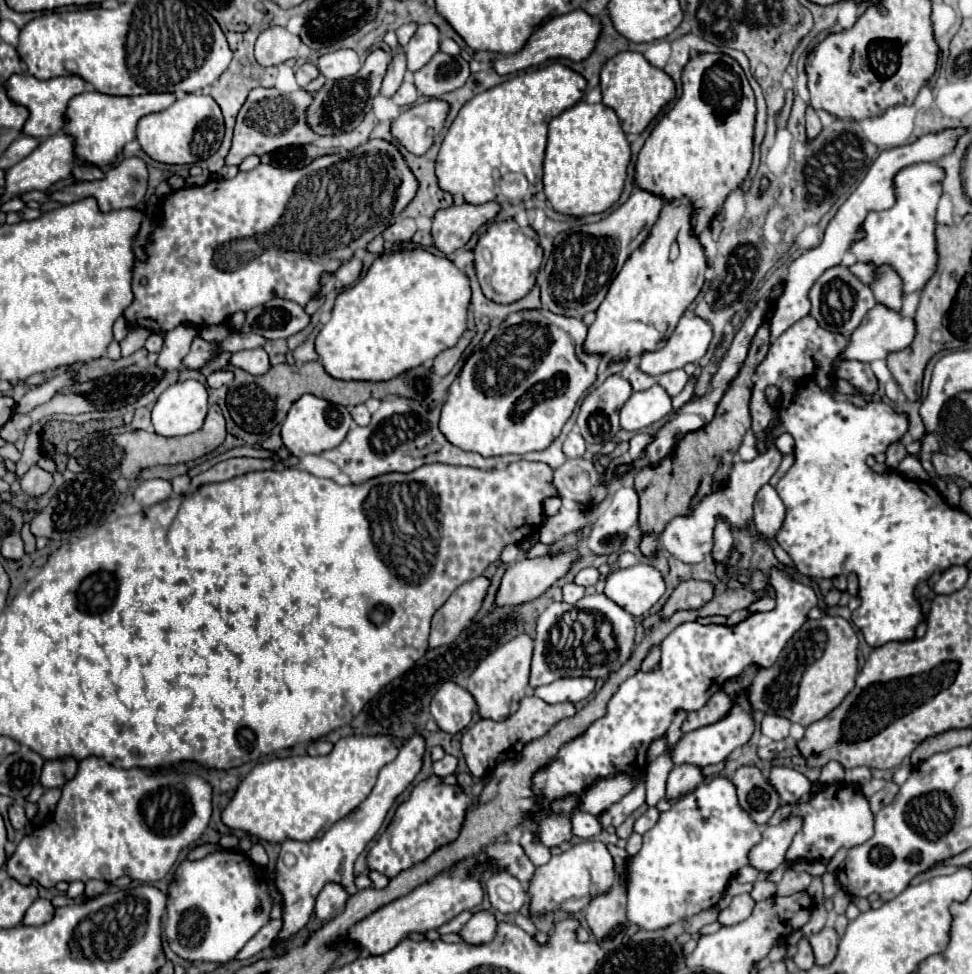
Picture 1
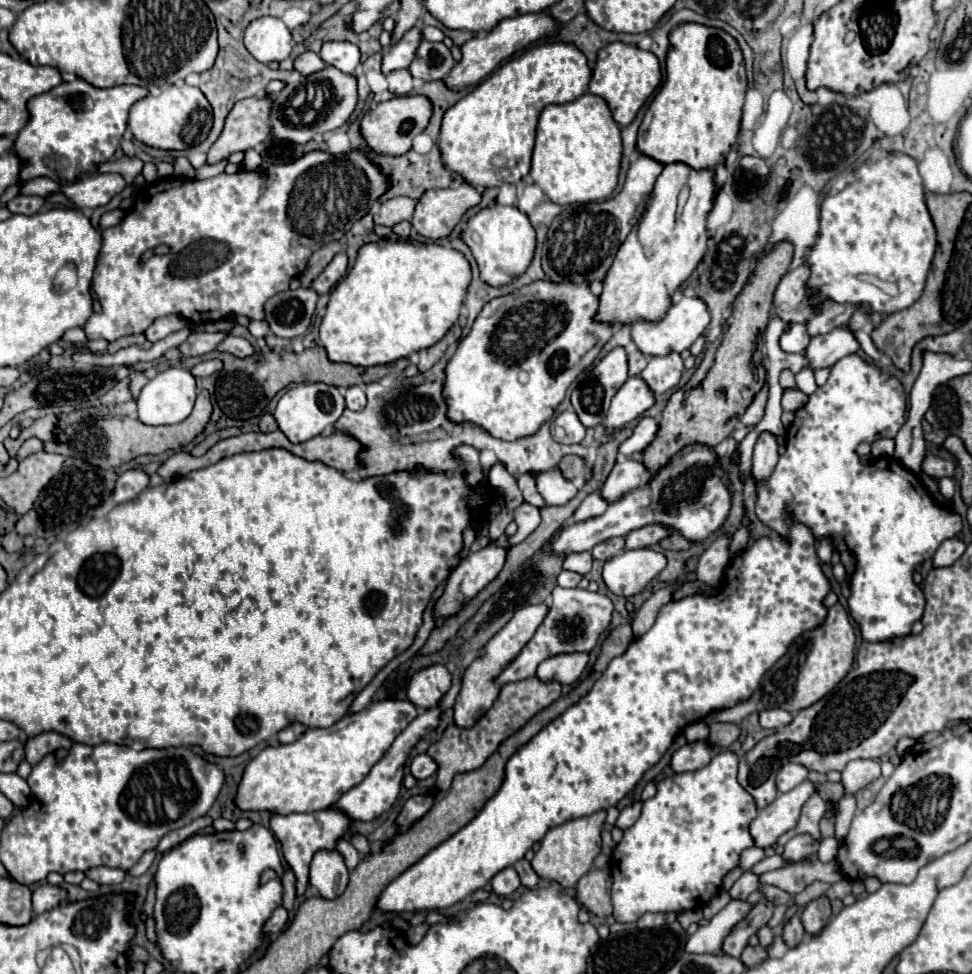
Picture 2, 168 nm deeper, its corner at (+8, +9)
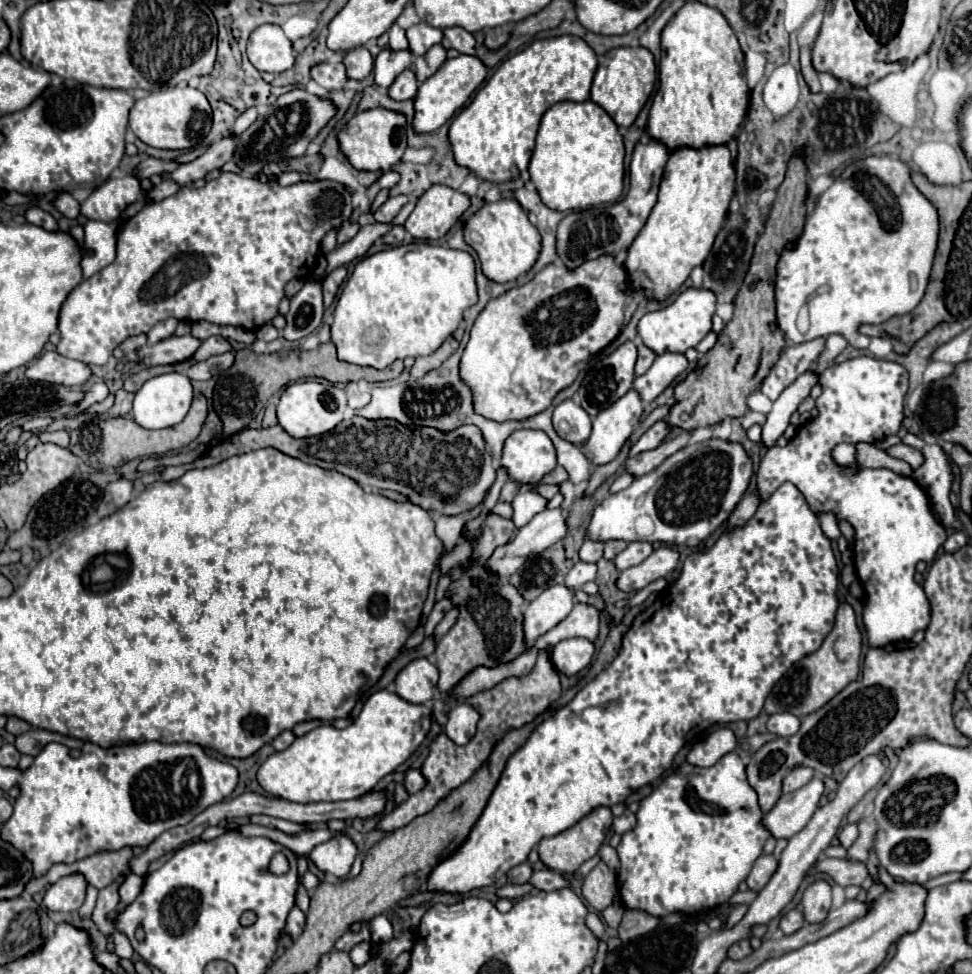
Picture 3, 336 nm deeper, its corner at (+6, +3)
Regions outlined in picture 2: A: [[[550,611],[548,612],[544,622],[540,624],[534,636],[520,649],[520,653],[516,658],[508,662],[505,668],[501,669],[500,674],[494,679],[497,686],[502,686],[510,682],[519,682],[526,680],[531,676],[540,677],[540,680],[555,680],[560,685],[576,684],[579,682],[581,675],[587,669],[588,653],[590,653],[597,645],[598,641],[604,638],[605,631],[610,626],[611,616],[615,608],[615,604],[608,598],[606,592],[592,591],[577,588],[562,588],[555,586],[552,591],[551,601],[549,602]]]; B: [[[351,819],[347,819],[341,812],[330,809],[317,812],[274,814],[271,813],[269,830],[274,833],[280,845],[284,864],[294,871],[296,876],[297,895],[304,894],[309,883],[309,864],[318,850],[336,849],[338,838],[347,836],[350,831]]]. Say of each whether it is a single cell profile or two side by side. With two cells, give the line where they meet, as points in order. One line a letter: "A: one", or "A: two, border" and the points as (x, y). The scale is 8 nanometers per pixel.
A: two, border (587, 653), (585, 651), (556, 653), (544, 659), (537, 666), (536, 674)
B: one

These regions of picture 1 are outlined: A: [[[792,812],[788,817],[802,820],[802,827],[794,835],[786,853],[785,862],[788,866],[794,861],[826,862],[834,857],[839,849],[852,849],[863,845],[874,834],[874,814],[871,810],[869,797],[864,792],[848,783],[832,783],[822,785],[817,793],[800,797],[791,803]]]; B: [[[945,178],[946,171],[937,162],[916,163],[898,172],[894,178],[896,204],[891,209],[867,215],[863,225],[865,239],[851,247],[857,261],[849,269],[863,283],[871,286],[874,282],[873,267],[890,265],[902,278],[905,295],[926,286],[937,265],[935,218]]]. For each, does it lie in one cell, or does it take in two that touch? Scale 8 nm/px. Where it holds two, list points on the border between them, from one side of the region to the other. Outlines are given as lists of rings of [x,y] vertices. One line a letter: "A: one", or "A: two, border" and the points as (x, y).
A: one
B: one

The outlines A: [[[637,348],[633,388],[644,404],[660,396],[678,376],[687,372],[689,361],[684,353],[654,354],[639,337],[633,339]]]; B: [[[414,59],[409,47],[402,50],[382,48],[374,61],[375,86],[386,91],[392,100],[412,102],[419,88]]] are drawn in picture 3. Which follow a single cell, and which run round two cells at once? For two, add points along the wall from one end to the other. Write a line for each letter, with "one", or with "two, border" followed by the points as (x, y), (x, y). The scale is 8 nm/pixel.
A: two, border (656, 354), (653, 362), (645, 372), (635, 377)
B: two, border (413, 69), (404, 69), (386, 90)

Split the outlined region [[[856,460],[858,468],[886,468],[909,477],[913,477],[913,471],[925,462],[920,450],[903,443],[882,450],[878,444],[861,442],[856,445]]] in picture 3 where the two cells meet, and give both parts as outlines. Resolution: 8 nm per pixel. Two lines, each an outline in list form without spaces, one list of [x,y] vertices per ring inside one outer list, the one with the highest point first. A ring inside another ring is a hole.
[[[861,442],[856,445],[856,460],[858,468],[886,468],[901,476],[913,477],[912,467],[900,459],[890,457],[878,444]]]
[[[896,444],[896,446],[891,446],[891,448],[885,450],[887,454],[890,454],[890,457],[897,458],[903,462],[908,463],[912,467],[912,471],[916,471],[917,468],[920,468],[925,462],[925,458],[916,448],[911,448],[907,444]]]

